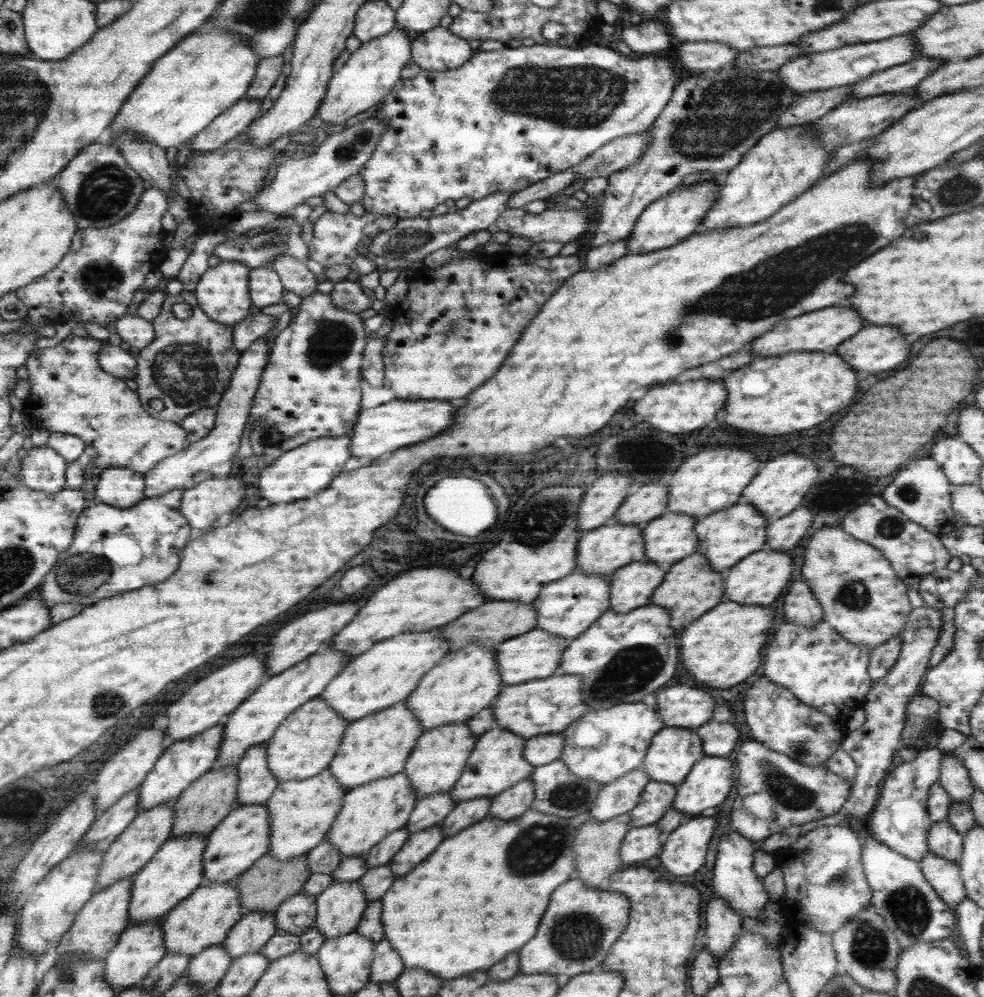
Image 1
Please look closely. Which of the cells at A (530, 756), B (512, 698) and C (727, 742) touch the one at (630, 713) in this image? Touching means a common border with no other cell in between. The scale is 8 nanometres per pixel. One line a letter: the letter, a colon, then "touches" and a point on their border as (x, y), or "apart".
A: touches (562, 744)
B: touches (573, 720)
C: apart

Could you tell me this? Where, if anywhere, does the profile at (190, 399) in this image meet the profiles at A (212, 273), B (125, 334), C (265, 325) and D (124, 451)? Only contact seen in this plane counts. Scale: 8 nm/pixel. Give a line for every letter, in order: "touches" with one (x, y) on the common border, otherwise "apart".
A: touches (207, 315)
B: touches (149, 340)
C: touches (232, 342)
D: touches (148, 412)

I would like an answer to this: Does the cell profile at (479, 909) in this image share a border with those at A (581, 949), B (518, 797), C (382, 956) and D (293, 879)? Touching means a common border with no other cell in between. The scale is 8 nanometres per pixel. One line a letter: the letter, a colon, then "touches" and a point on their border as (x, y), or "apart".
A: touches (543, 911)
B: touches (507, 819)
C: touches (394, 951)
D: apart

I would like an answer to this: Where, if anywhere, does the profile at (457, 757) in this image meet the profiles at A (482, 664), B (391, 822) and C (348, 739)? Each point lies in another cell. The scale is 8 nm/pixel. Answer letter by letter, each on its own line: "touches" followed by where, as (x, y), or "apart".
A: touches (444, 724)
B: touches (409, 783)
C: touches (410, 751)

